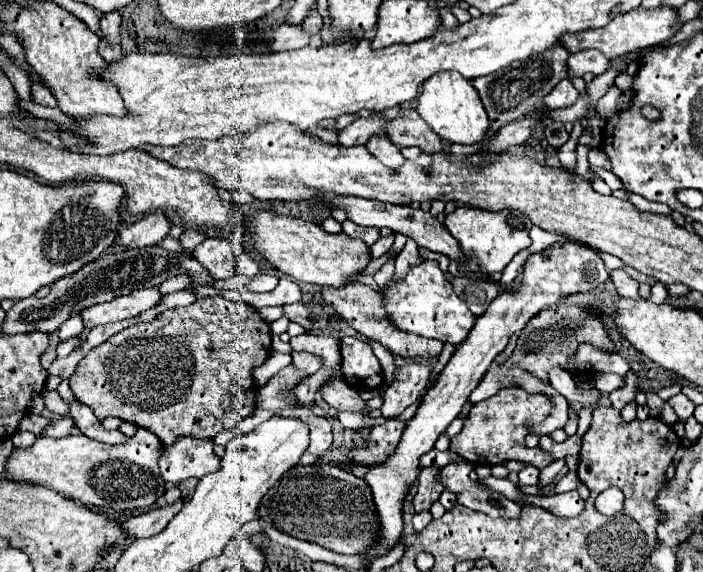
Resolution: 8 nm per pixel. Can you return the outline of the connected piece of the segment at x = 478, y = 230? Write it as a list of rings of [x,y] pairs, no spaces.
[[[456,208],[452,214],[446,216],[444,228],[460,242],[466,256],[474,256],[480,262],[480,268],[488,274],[502,272],[510,260],[530,246],[530,228],[532,222],[520,214],[518,210],[504,210],[504,212],[486,212],[480,208]]]

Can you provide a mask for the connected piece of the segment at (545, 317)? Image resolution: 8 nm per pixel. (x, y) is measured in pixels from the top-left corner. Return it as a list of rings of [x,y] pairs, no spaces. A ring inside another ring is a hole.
[[[560,304],[558,308],[546,308],[540,314],[536,314],[520,332],[518,346],[506,364],[528,368],[536,378],[548,382],[548,370],[552,366],[560,366],[560,368],[568,366],[568,360],[572,352],[576,352],[580,342],[590,342],[606,352],[614,350],[614,342],[608,338],[608,330],[604,328],[596,312],[580,306],[566,306],[566,304]]]

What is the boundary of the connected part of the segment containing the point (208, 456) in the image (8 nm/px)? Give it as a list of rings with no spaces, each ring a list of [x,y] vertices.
[[[180,438],[172,448],[164,448],[160,458],[160,472],[164,480],[180,484],[190,476],[202,478],[208,472],[216,472],[220,468],[220,458],[214,454],[212,446],[212,440]]]

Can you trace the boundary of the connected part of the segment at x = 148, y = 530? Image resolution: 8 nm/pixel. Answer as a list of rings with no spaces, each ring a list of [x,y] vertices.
[[[178,500],[172,506],[158,508],[158,510],[150,510],[146,514],[142,514],[142,516],[130,518],[120,528],[124,528],[124,532],[128,532],[130,540],[148,538],[148,536],[154,536],[156,532],[164,530],[164,526],[168,524],[168,520],[172,520],[172,516],[176,516],[180,512],[180,508],[182,508],[182,502]]]

